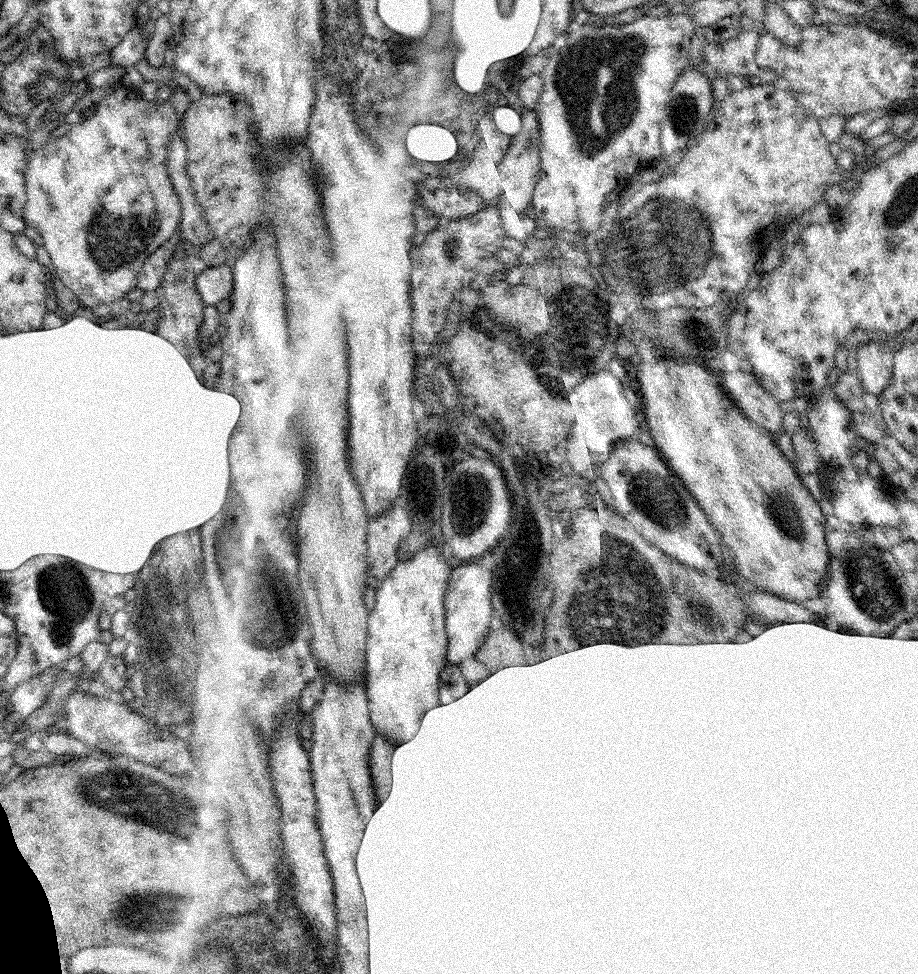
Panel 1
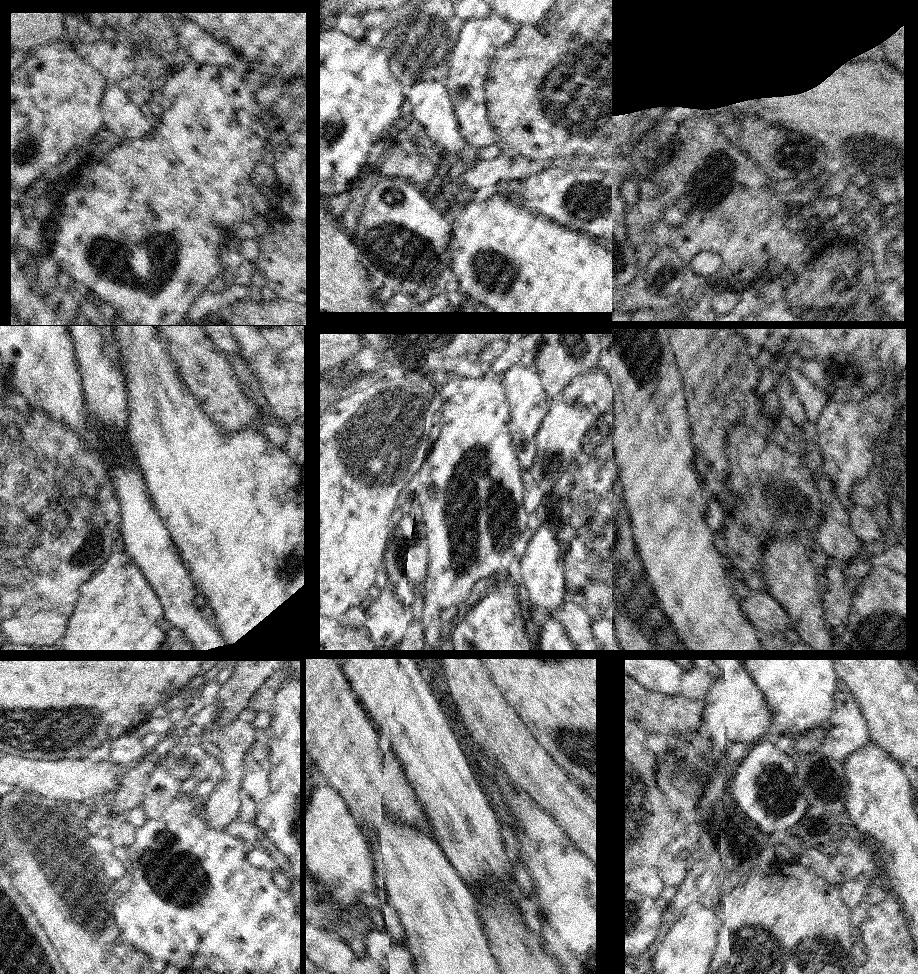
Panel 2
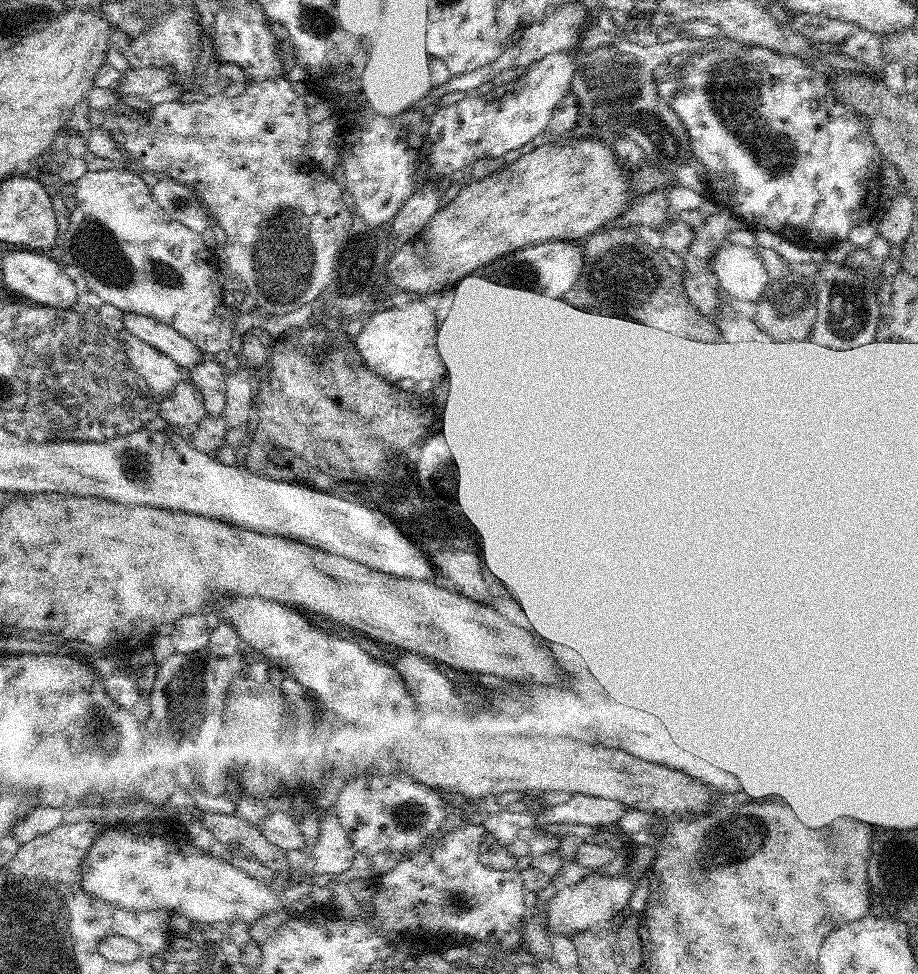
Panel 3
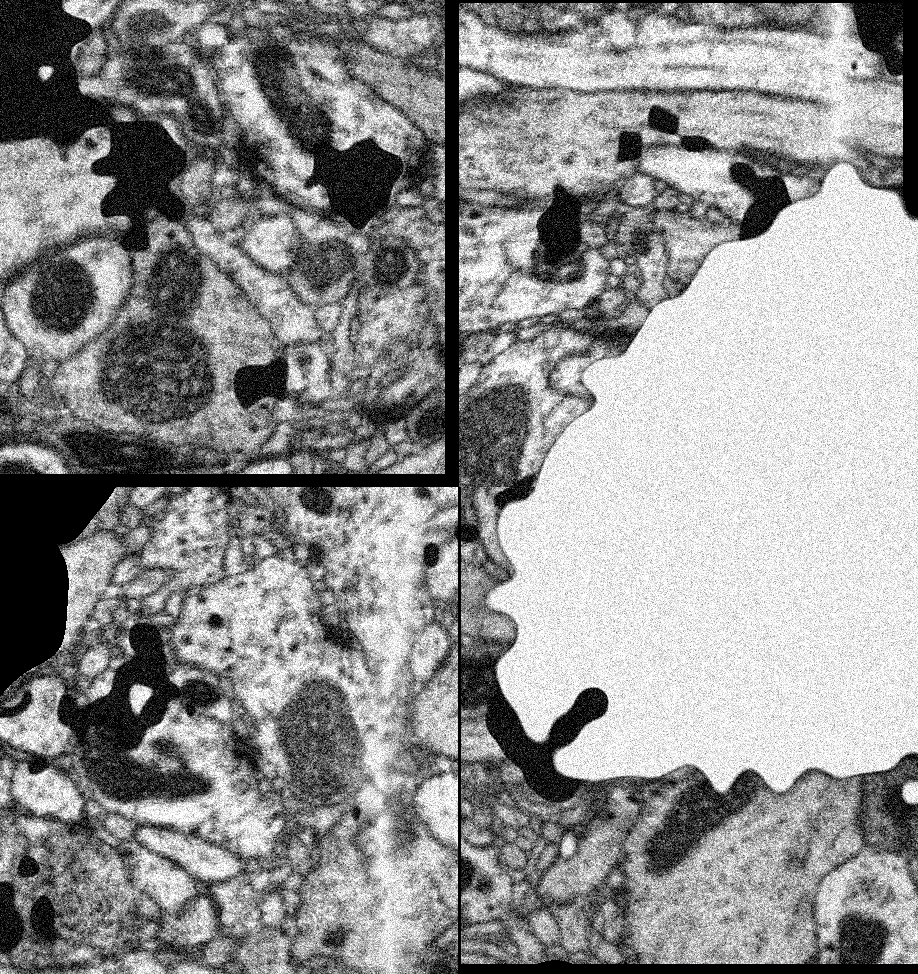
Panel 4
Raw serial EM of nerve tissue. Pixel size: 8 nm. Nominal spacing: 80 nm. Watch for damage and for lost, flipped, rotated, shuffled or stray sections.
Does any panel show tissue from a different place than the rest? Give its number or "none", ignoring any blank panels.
none

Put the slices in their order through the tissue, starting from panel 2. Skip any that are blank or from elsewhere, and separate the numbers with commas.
2, 1, 4, 3

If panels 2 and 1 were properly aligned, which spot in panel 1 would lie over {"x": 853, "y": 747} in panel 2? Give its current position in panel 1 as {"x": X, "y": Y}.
{"x": 384, "y": 533}

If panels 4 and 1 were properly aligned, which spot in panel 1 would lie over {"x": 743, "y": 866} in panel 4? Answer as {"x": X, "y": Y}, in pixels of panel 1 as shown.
{"x": 125, "y": 867}

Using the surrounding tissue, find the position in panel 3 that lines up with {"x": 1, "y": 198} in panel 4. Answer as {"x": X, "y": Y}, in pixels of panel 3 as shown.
{"x": 462, "y": 230}

